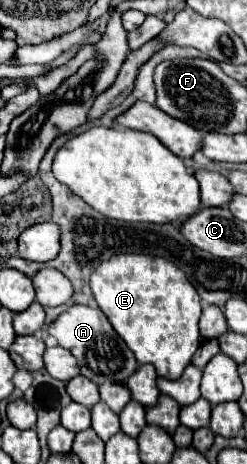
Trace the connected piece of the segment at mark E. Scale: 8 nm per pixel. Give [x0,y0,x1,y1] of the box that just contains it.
[91,253,201,379]

